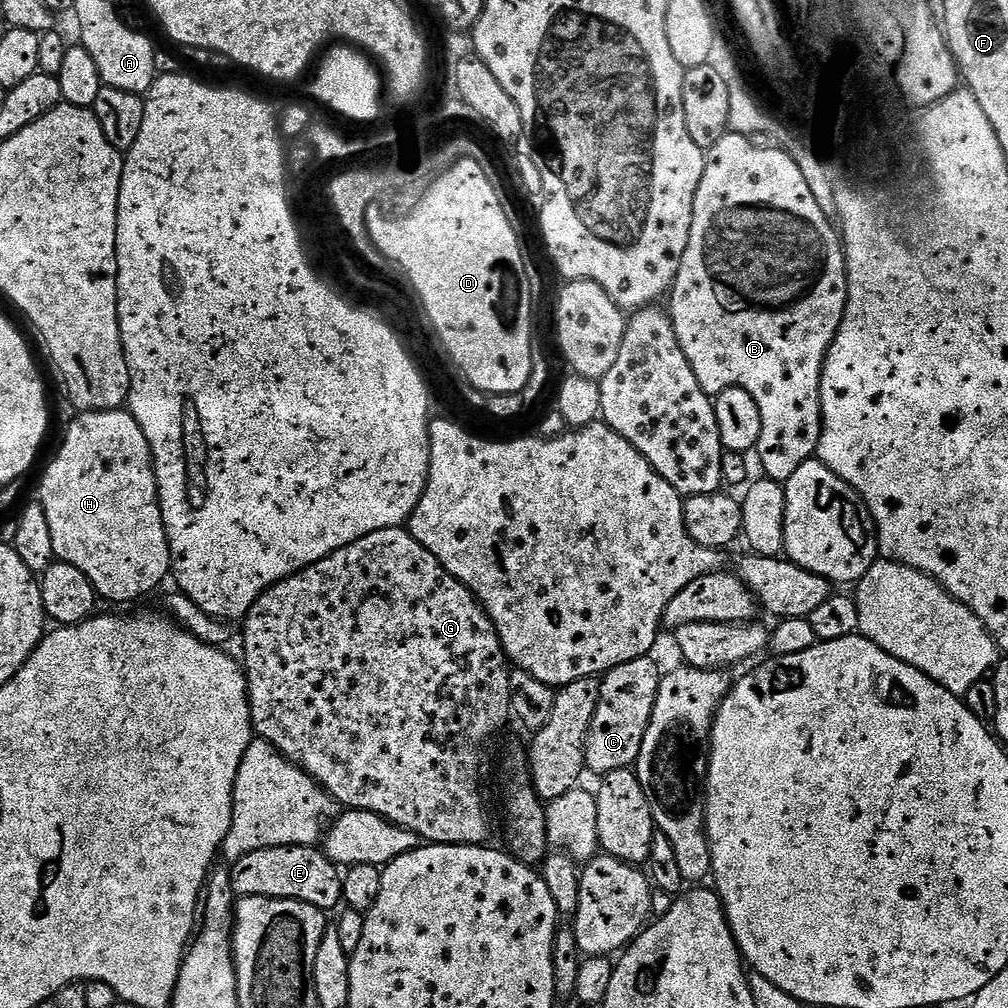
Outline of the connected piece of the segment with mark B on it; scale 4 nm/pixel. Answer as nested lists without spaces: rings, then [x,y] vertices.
[[[734,131],[718,138],[718,142],[714,142],[714,146],[707,149],[702,182],[698,182],[698,194],[694,194],[690,242],[686,246],[686,254],[682,258],[676,281],[672,283],[671,296],[670,315],[674,334],[678,334],[682,354],[686,354],[694,370],[694,378],[698,378],[702,390],[713,398],[728,388],[741,388],[746,390],[746,394],[750,394],[750,398],[754,398],[754,402],[758,402],[758,414],[762,414],[762,434],[756,443],[754,456],[760,459],[760,464],[764,467],[763,475],[767,479],[787,482],[790,474],[794,474],[794,470],[798,470],[802,462],[815,457],[822,434],[820,387],[824,359],[838,334],[838,326],[842,326],[848,301],[848,271],[844,265],[844,245],[833,221],[822,210],[822,206],[818,206],[818,198],[814,198],[810,186],[806,186],[806,178],[802,178],[802,170],[798,170],[798,162],[794,162],[791,151],[780,146],[774,149],[753,147],[746,136],[740,136]]]

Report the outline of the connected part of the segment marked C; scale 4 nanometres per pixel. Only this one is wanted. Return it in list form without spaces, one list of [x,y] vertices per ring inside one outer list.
[[[651,655],[639,656],[637,660],[603,673],[598,710],[594,710],[594,722],[590,722],[584,751],[584,762],[589,773],[607,774],[635,765],[642,750],[642,738],[646,738],[646,726],[650,726],[650,718],[654,714],[662,675],[662,668],[652,659]]]

